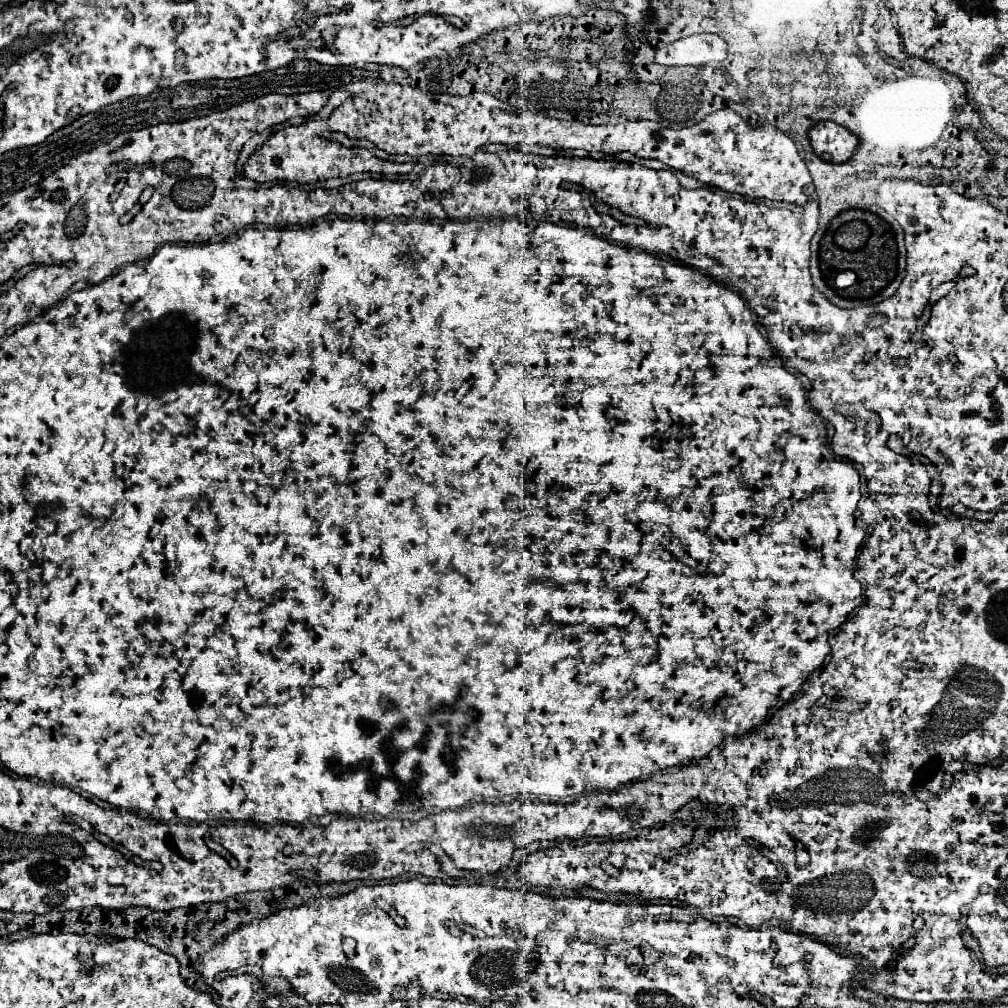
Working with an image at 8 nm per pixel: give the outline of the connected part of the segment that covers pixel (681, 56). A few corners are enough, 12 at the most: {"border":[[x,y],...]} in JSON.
{"border":[[692,34],[656,52],[662,66],[722,62],[728,44],[716,34]]}

